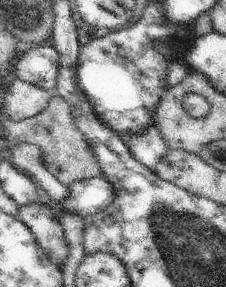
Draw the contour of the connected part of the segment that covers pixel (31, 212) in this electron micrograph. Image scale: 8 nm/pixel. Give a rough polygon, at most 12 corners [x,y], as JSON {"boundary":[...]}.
{"boundary":[[36,201],[17,218],[48,261],[62,267],[68,244],[58,216]]}

